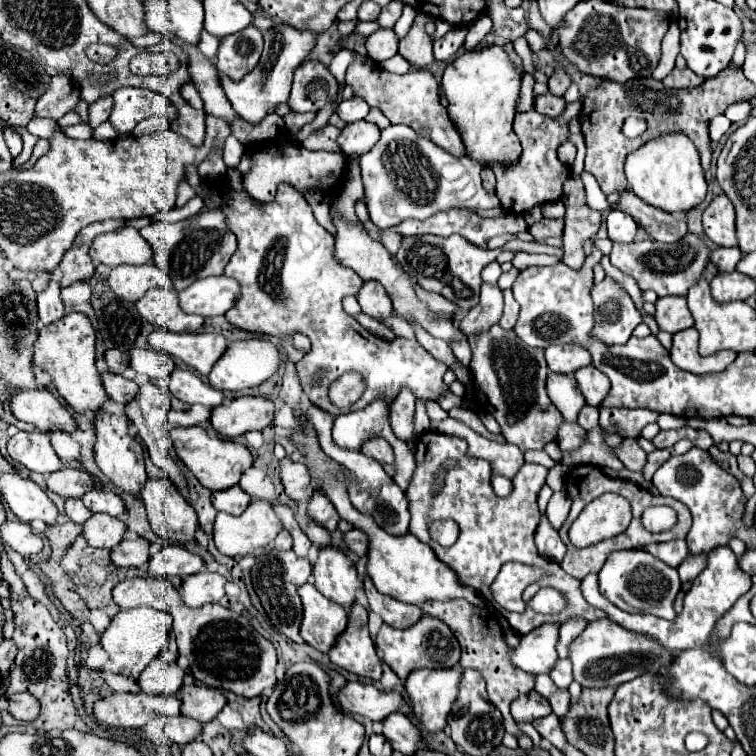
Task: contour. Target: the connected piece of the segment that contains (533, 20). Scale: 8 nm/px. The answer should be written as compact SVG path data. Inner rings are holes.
M531 2L531 8L529 8L529 26L531 26L533 30L539 30L543 36L549 36L549 34L551 34L551 28L545 24L545 20L543 20L541 14L539 14L537 2Z

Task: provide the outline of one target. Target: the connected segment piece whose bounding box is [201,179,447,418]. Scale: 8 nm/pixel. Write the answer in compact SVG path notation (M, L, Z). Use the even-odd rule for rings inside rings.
M218 180L201 182L201 187L205 192L204 203L206 206L208 204L209 207L215 207L225 212L227 224L233 230L233 234L237 236L237 252L231 256L231 260L225 268L225 276L235 278L241 286L241 298L225 314L225 318L231 324L235 324L237 328L255 332L255 334L271 334L271 336L295 334L295 332L307 334L311 340L311 352L305 356L305 360L297 362L297 372L299 372L303 392L307 394L307 398L313 404L321 406L321 410L329 412L335 418L339 414L361 410L377 398L391 402L397 398L397 392L401 392L401 388L409 388L417 398L429 398L429 400L437 400L447 390L447 386L443 384L443 374L447 372L447 366L441 360L433 358L419 342L403 340L403 338L395 338L393 342L381 340L379 336L361 328L359 322L355 322L353 318L349 318L345 314L341 300L347 294L357 294L357 290L361 288L361 278L353 270L337 264L337 258L333 256L333 236L315 220L311 206L307 204L307 200L303 198L301 192L297 192L293 186L281 184L275 200L257 208L257 206L253 206L253 200L247 196L247 192L235 192L226 181ZM319 370L325 370L325 372L323 372L321 380L315 382L313 376ZM349 370L359 370L365 376L367 390L353 406L337 408L329 402L329 384Z

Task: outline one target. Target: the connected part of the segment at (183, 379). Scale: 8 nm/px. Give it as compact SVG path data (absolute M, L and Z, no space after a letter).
M175 368L175 372L171 374L169 390L175 398L179 398L185 404L203 404L207 408L215 408L223 402L223 392L203 382L191 370Z

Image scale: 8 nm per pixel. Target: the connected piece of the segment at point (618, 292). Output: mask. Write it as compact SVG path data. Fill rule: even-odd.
M605 276L601 284L593 286L591 298L595 304L595 328L591 336L609 346L625 344L641 322L641 314L631 296Z

